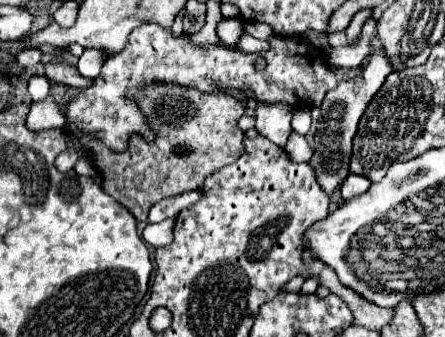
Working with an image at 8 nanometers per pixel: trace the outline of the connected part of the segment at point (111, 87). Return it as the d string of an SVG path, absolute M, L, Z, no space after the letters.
M147 23L147 27L131 31L127 45L117 55L107 55L103 69L99 77L93 79L91 87L79 89L75 97L65 97L71 87L49 81L51 95L69 125L75 125L85 135L97 137L111 151L125 151L133 133L143 135L147 143L157 139L147 117L137 107L137 101L129 97L151 85L173 83L179 87L195 87L205 95L225 93L243 97L251 93L259 103L285 103L293 109L317 109L329 89L337 87L339 81L355 79L363 71L363 67L333 67L325 61L323 53L297 39L269 37L267 41L271 45L269 51L241 53L225 45L195 45L185 33L177 37L171 29L165 31L155 23Z

